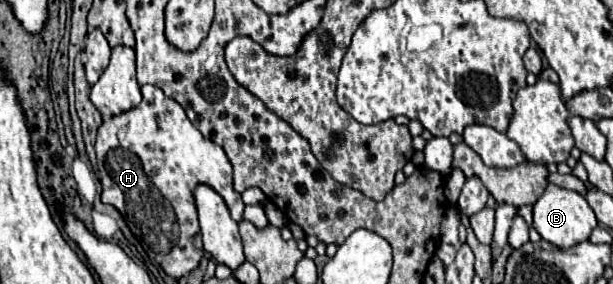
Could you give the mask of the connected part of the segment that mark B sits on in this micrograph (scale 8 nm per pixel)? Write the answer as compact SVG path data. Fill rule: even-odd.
M549 183L545 193L533 205L533 227L539 231L539 235L545 241L567 249L567 247L575 247L583 241L587 241L591 231L597 227L597 219L583 195L579 195L577 191L561 189L561 187Z

